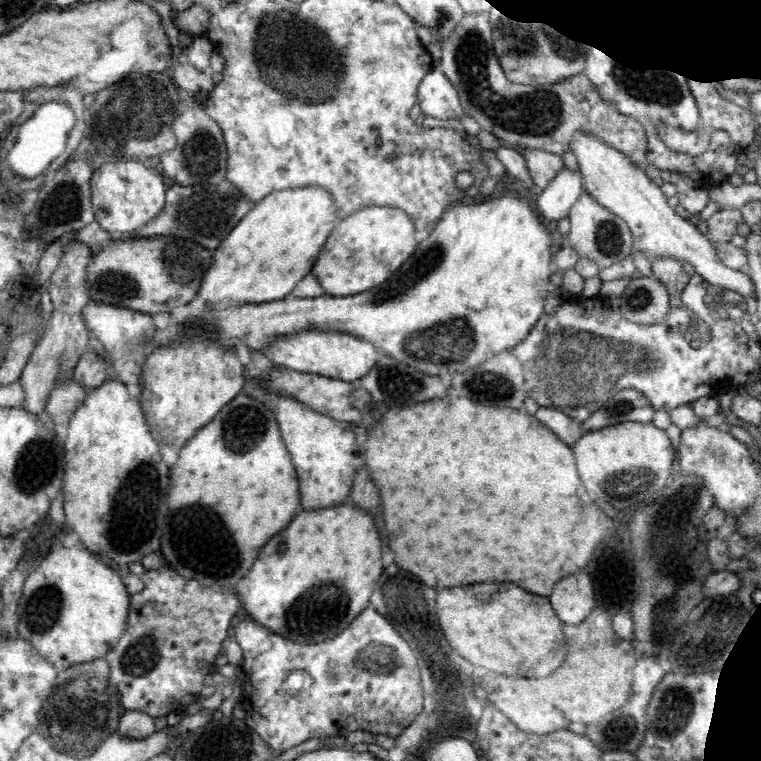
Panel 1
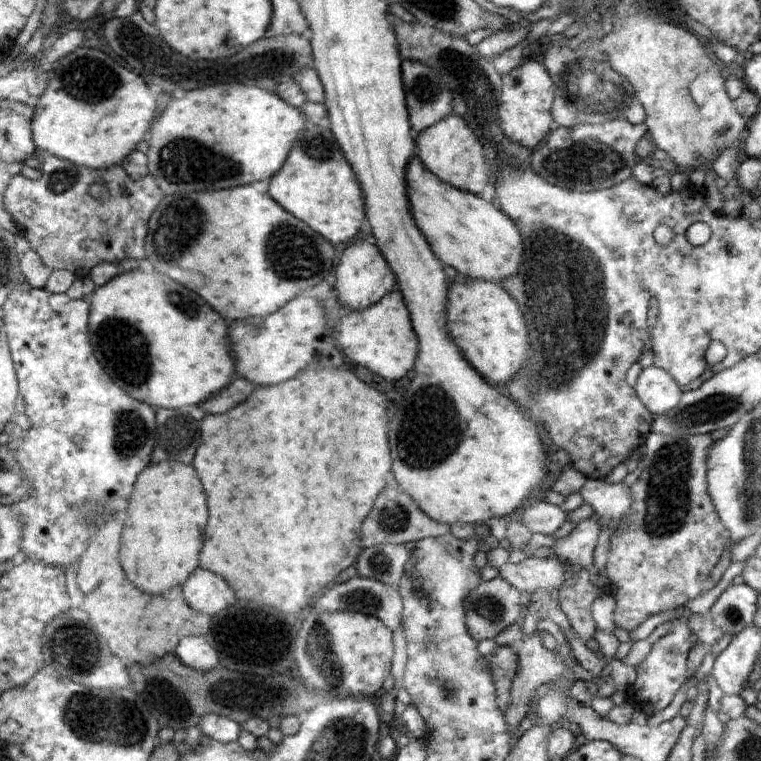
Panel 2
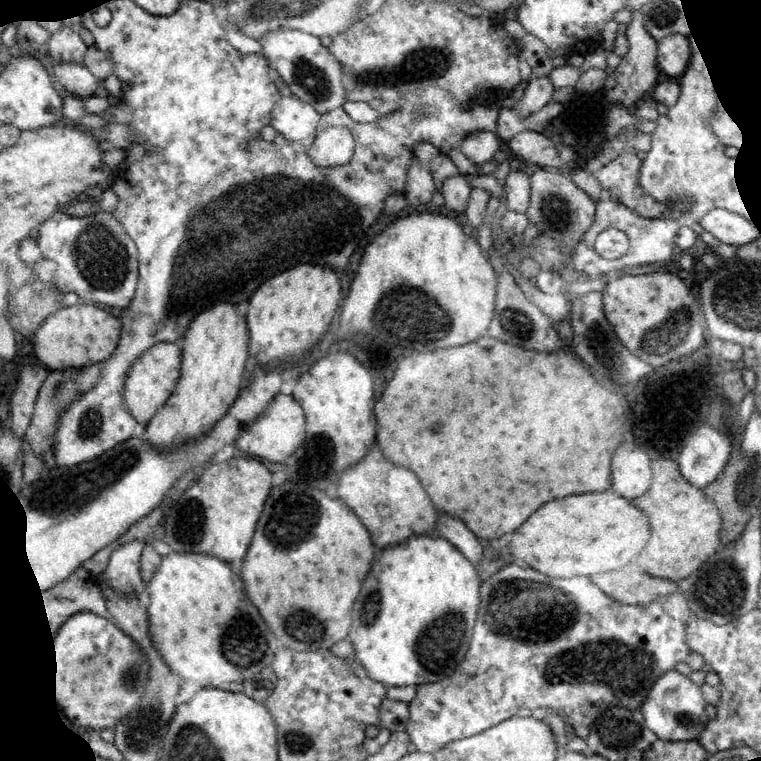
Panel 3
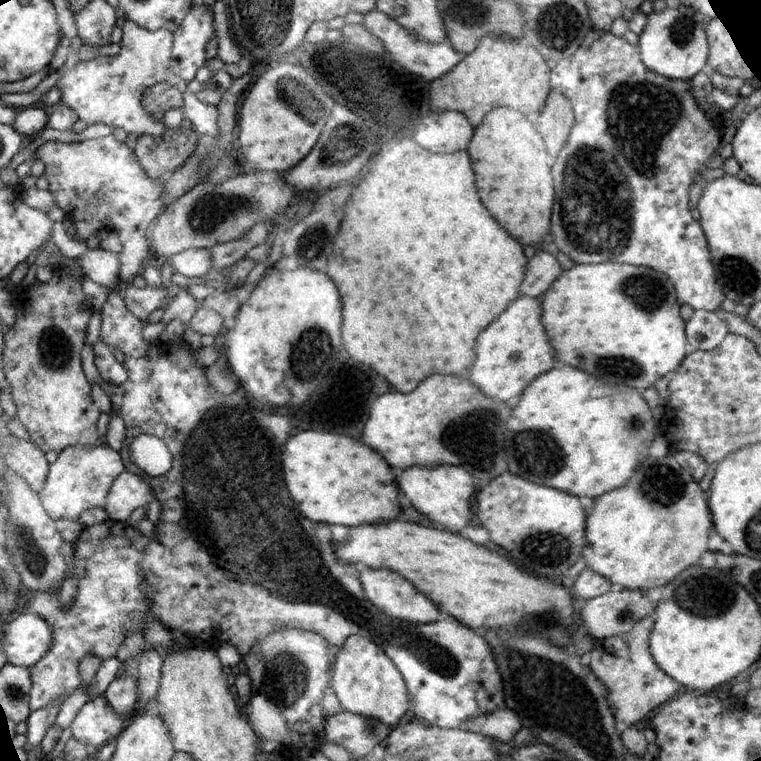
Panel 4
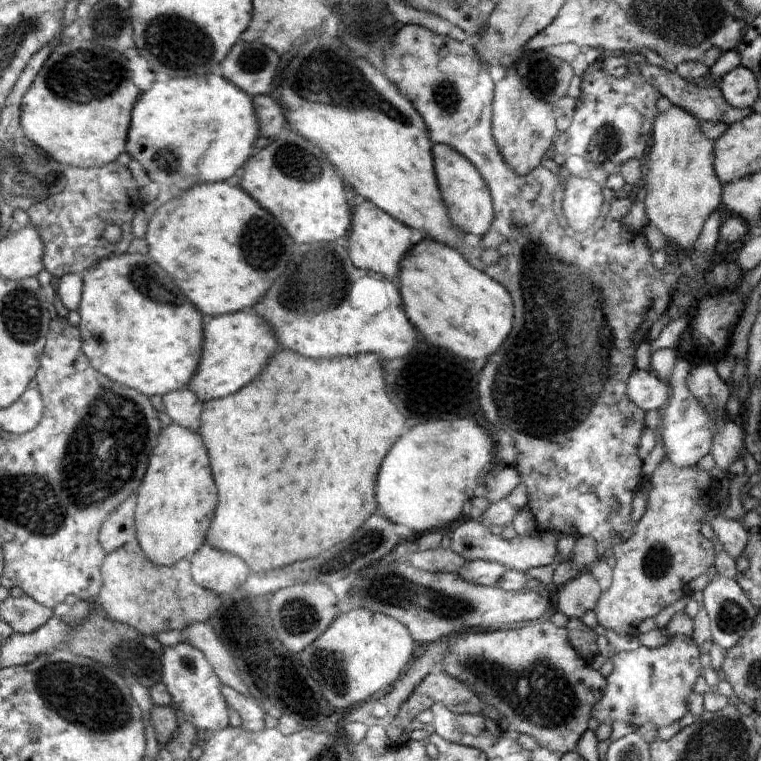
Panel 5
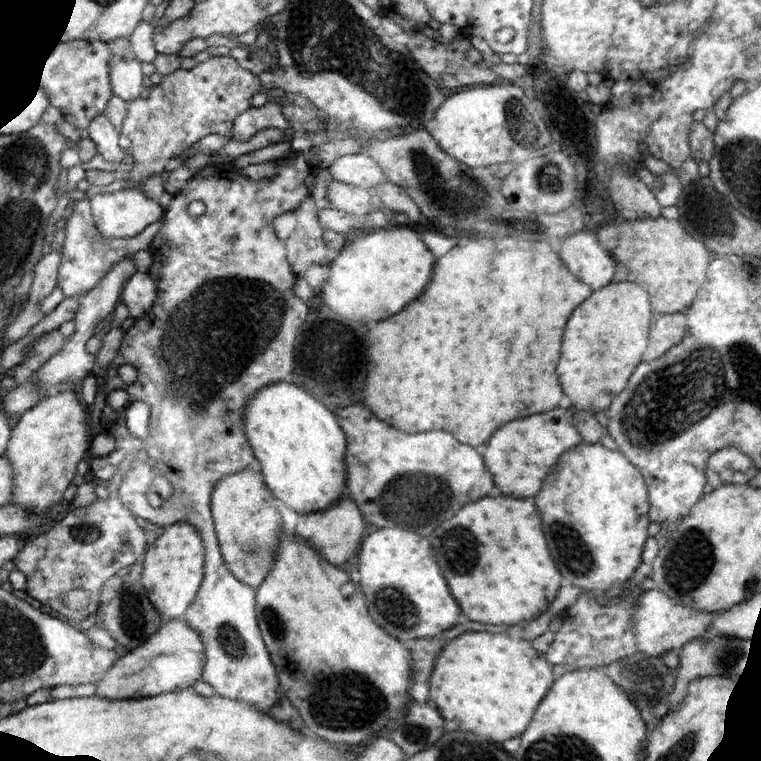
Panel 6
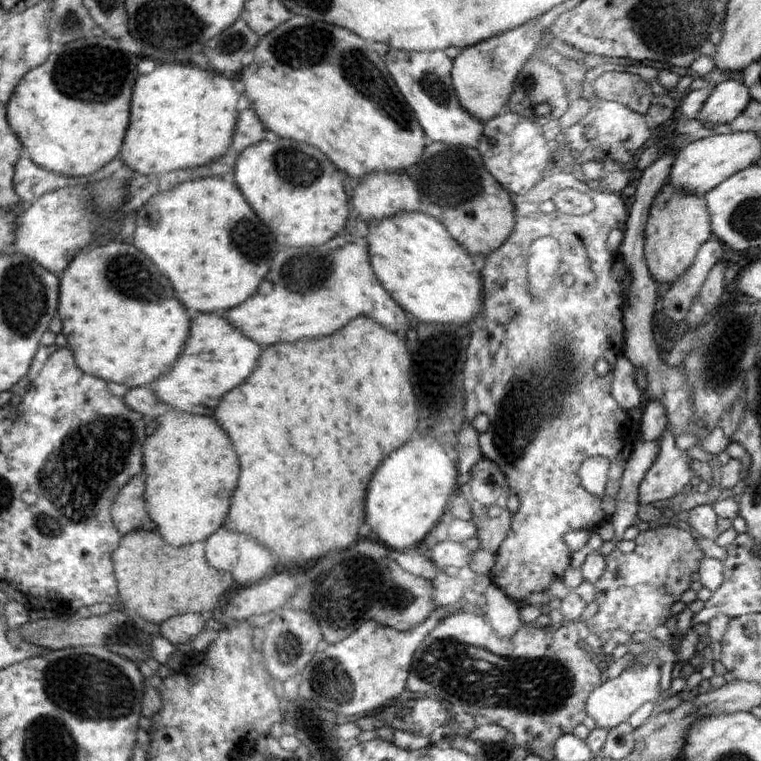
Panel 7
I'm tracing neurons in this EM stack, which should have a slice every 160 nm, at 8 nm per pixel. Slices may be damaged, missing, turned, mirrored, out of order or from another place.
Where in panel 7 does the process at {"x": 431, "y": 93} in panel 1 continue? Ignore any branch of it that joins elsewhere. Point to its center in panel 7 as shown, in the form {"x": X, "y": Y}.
{"x": 623, "y": 387}

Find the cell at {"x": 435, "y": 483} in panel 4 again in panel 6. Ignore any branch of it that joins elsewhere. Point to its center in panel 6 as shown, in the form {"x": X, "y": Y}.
{"x": 334, "y": 531}

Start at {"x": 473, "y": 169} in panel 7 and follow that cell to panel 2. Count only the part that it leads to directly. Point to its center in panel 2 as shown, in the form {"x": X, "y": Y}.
{"x": 450, "y": 148}

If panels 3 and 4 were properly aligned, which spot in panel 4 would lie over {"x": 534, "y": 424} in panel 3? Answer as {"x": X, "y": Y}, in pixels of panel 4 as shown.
{"x": 407, "y": 224}

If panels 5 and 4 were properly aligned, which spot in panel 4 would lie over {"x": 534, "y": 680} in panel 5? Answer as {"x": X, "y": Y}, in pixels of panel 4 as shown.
{"x": 112, "y": 177}

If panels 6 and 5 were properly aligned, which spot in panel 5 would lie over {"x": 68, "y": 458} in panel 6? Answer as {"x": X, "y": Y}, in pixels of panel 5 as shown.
{"x": 653, "y": 209}

